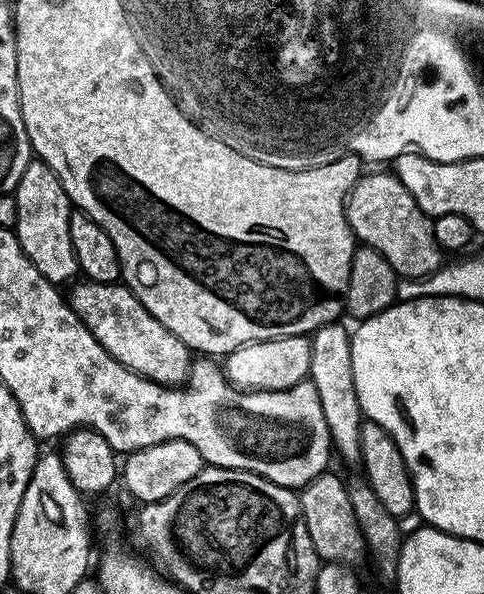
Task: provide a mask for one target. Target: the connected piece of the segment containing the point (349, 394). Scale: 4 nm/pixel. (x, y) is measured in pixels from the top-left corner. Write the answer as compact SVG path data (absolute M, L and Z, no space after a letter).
M342 323L322 325L314 330L310 337L312 347L312 363L310 364L309 381L316 387L316 395L320 395L320 407L324 411L324 423L328 423L328 431L332 449L346 461L361 462L360 427L364 414L360 407L360 399L356 395L356 383L352 379L352 333Z

